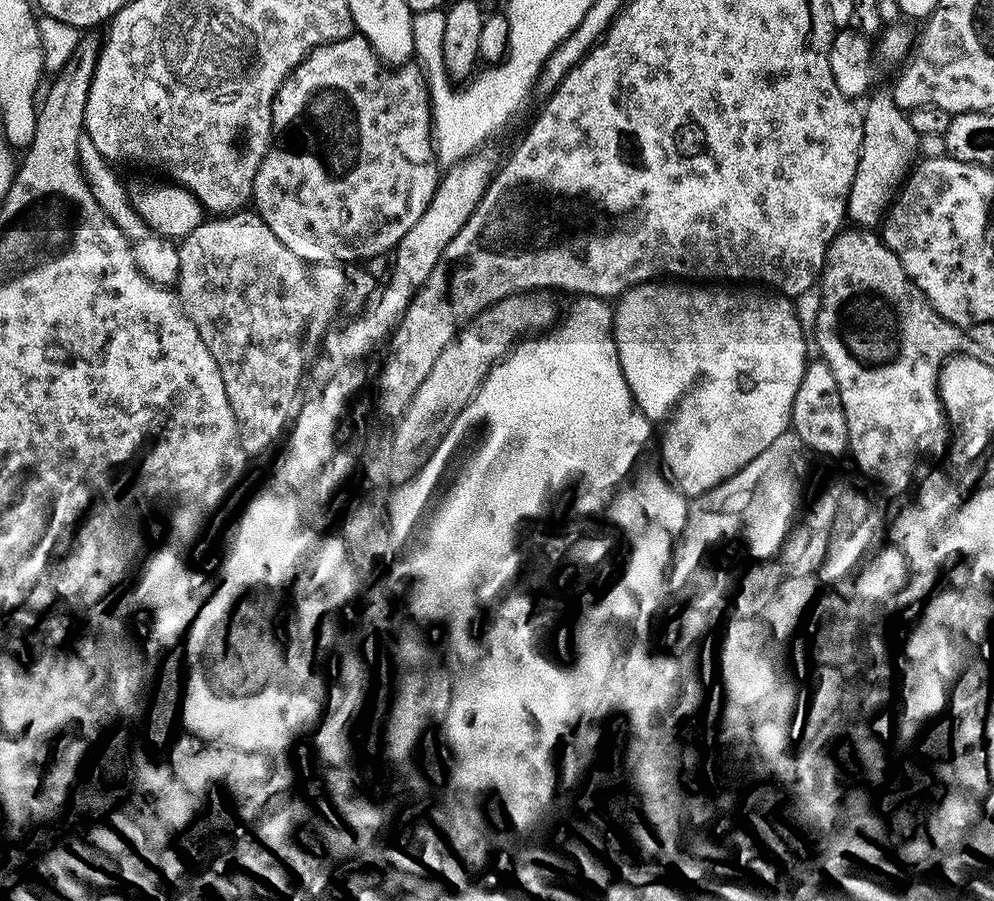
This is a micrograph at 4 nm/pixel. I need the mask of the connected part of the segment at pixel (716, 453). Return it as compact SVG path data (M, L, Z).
M649 282L640 284L636 288L629 288L623 296L619 297L618 303L614 308L614 335L616 338L616 349L618 350L618 358L622 366L622 374L626 378L626 382L630 386L630 394L636 400L636 404L642 410L642 414L646 414L646 418L651 420L653 425L658 426L658 448L660 444L660 452L664 455L665 464L672 470L671 477L680 485L681 491L689 497L695 498L703 492L719 489L724 481L729 480L731 476L741 472L749 462L754 458L758 458L758 454L762 454L762 450L766 450L766 446L770 446L770 442L774 442L774 438L778 438L778 434L789 431L790 421L792 419L792 407L794 406L794 394L798 394L798 382L802 382L802 374L804 366L810 359L810 353L807 350L808 340L806 333L800 325L799 318L796 316L795 303L789 297L783 294L768 294L772 296L763 296L760 292L739 292L736 286L701 286L696 282Z

